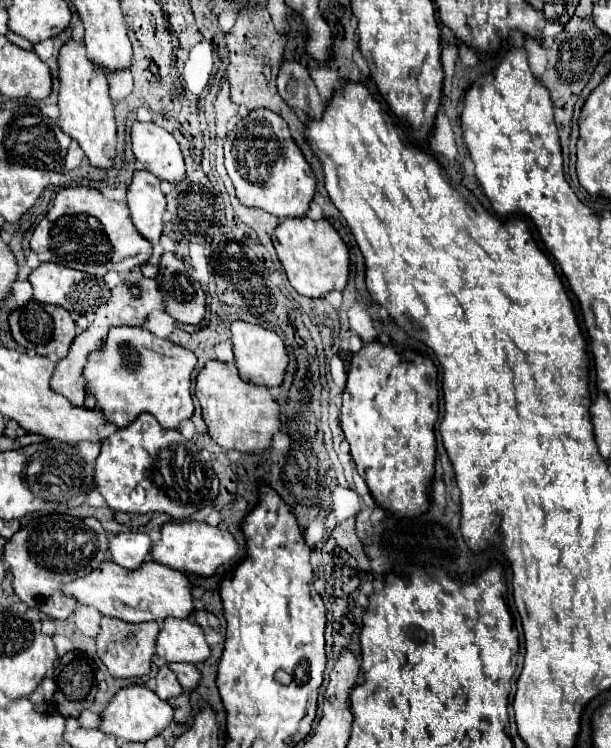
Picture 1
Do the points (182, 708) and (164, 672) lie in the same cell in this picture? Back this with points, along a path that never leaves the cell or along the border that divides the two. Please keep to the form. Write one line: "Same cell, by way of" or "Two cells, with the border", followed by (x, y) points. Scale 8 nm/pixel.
Two cells, with the border (167, 700), (171, 697), (178, 697), (179, 695), (181, 695), (181, 693), (183, 693), (184, 690)

